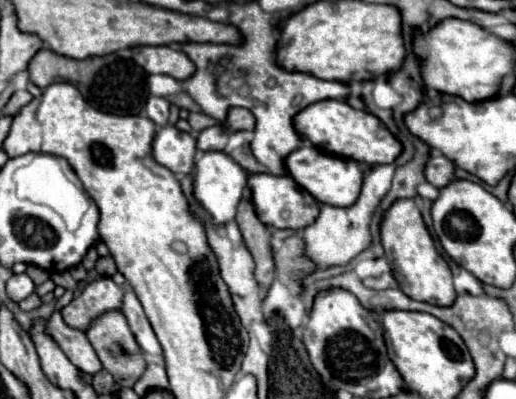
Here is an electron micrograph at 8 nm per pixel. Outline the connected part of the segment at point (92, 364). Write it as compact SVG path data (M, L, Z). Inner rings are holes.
M67 290L55 304L55 310L51 314L51 318L47 320L45 332L59 344L59 348L65 352L65 356L83 372L87 374L97 374L101 370L101 362L95 354L95 350L91 348L85 332L75 330L71 326L65 324L63 316L61 316L61 308L67 306L73 300L73 292Z

